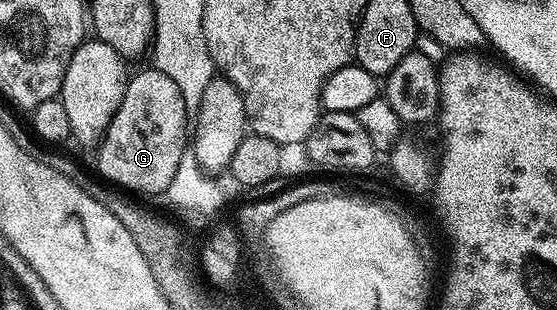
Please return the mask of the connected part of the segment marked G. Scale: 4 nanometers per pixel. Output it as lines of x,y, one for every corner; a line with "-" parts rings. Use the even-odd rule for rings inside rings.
148,66
127,81
125,98
121,98
121,106
113,116
113,122
107,127
107,133
98,145
99,172
104,181
131,192
144,192
147,196
166,193
167,187
177,173
182,154
189,148
189,113
181,90
169,75
162,73
154,66

